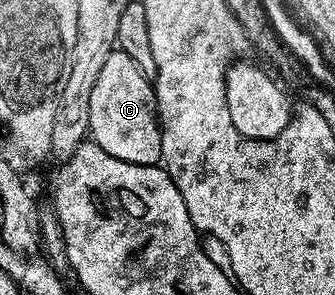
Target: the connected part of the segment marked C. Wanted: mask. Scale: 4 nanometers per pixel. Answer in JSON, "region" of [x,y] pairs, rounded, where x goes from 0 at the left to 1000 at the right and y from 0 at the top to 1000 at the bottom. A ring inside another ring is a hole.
{"region":[[[340,166],[272,305],[266,447],[319,525],[406,559],[466,559],[481,542],[481,427],[469,393],[469,319],[448,264],[415,241],[403,200],[364,166]]]}

